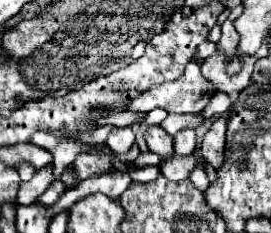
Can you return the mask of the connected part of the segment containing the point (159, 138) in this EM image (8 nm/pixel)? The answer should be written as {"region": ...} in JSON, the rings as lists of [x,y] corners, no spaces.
{"region":[[[150,127],[146,133],[146,143],[148,143],[148,149],[160,155],[162,159],[168,159],[174,155],[172,135],[168,135],[162,127]]]}

